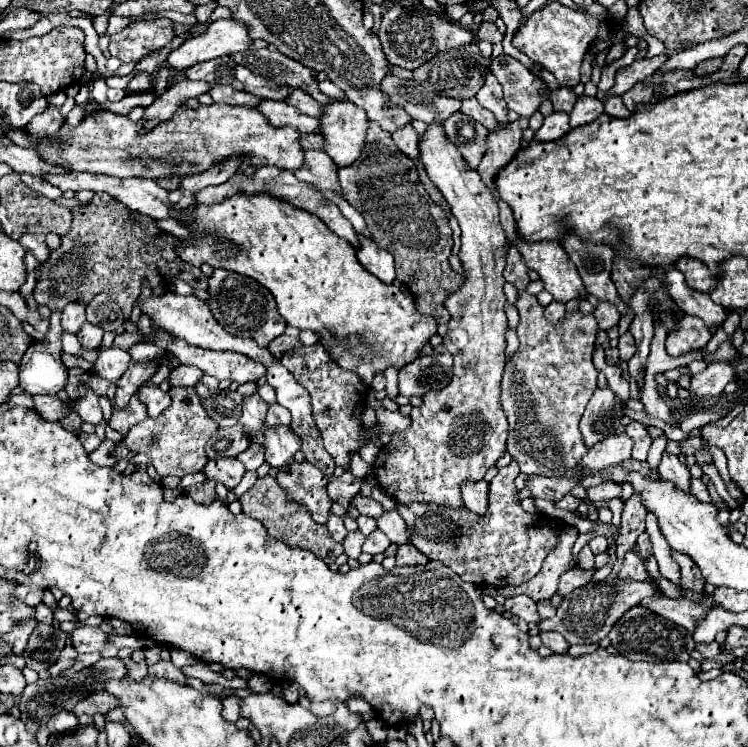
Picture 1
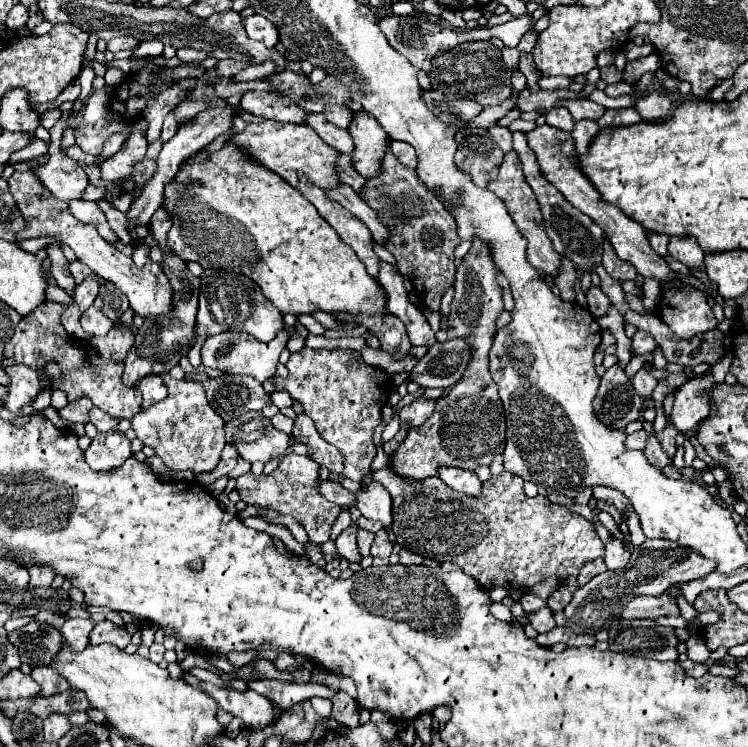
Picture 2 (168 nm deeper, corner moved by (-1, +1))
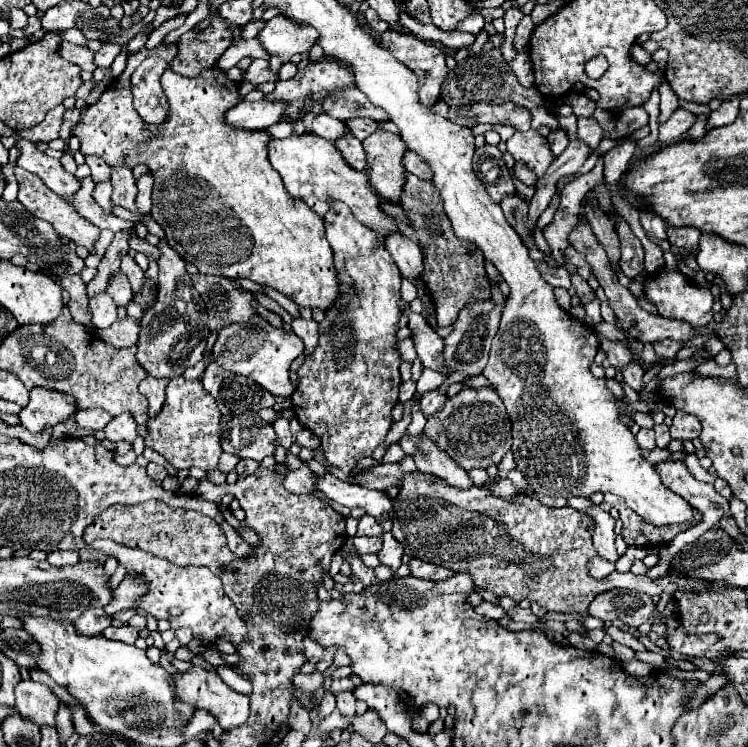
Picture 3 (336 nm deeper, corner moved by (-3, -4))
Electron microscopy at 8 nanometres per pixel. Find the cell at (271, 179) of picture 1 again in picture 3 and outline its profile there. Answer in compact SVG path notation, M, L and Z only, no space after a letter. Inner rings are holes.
M331 205L325 215L327 241L331 243L335 255L335 269L339 277L339 299L325 311L325 319L319 323L319 345L311 357L305 359L299 375L299 385L291 395L293 411L299 423L315 433L321 443L329 463L337 465L345 475L353 471L359 459L371 457L373 449L379 447L391 429L391 409L397 403L401 375L401 355L397 351L397 331L401 319L401 273L385 247L379 245L375 233L361 225L347 205Z

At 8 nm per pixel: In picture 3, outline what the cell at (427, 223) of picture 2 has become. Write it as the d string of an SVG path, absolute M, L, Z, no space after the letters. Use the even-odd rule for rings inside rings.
M411 175L407 177L401 207L405 209L411 227L417 233L419 243L427 249L425 255L425 269L423 269L423 281L427 283L427 289L431 293L433 303L437 305L437 325L447 327L453 325L459 311L471 301L471 299L489 299L491 289L483 265L483 253L477 245L465 243L455 237L453 227L449 223L449 217L443 211L443 201L439 197L437 187L431 181L421 181L419 177Z

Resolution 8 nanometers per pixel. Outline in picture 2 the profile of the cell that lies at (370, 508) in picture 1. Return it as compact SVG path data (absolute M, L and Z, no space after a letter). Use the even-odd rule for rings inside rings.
M321 480L319 492L321 492L329 502L333 502L333 504L337 504L337 506L341 506L341 508L345 508L345 506L347 506L347 508L353 508L353 506L355 506L355 500L357 500L357 496L355 496L353 492L345 490L339 482Z

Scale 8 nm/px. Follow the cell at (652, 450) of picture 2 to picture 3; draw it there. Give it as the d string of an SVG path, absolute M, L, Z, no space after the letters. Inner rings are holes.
M683 461L657 463L655 471L659 473L663 485L691 501L691 505L695 505L695 509L703 513L703 521L701 525L697 525L697 529L701 529L703 533L717 529L723 515L731 515L729 501L715 491L713 483L701 483L693 479Z

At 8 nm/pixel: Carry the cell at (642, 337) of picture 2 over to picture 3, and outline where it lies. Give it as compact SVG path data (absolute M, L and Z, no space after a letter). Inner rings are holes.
M663 339L663 341L657 341L657 343L653 343L653 347L655 347L655 353L657 353L657 357L675 361L677 353L683 349L683 343L677 343L677 341L671 341L671 339Z

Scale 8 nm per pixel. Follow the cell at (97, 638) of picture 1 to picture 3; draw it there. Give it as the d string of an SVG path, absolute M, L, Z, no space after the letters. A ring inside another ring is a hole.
M109 625L103 635L107 639L115 639L115 641L123 641L123 643L135 643L139 637L139 629L131 627L131 625Z

